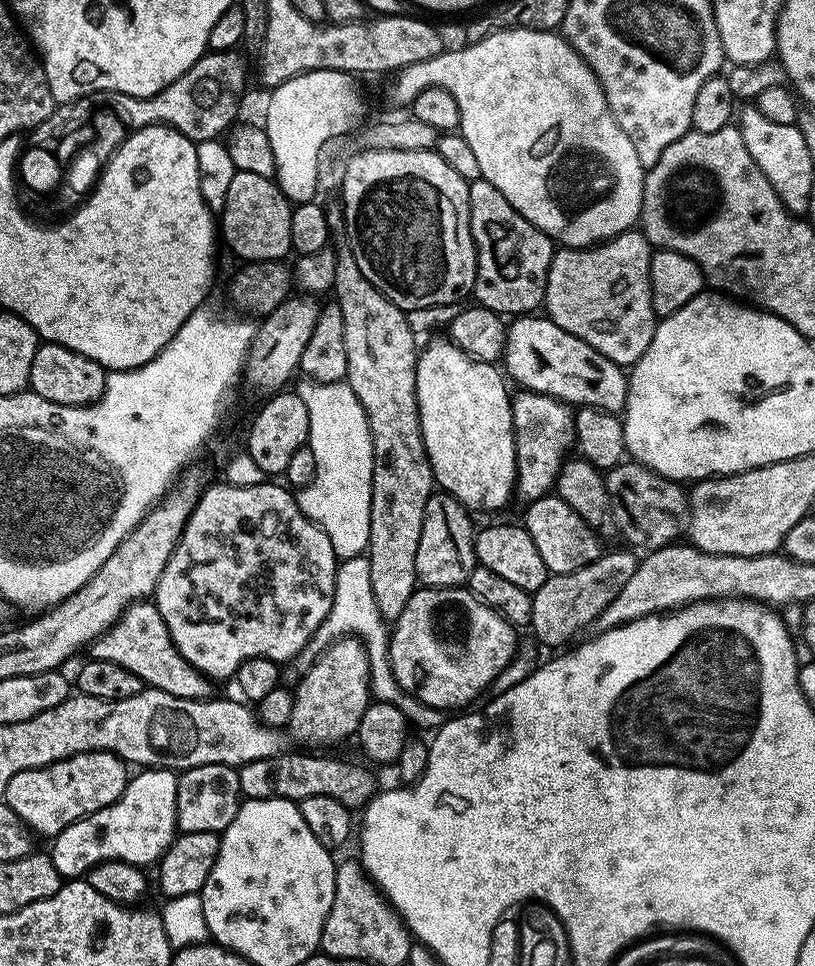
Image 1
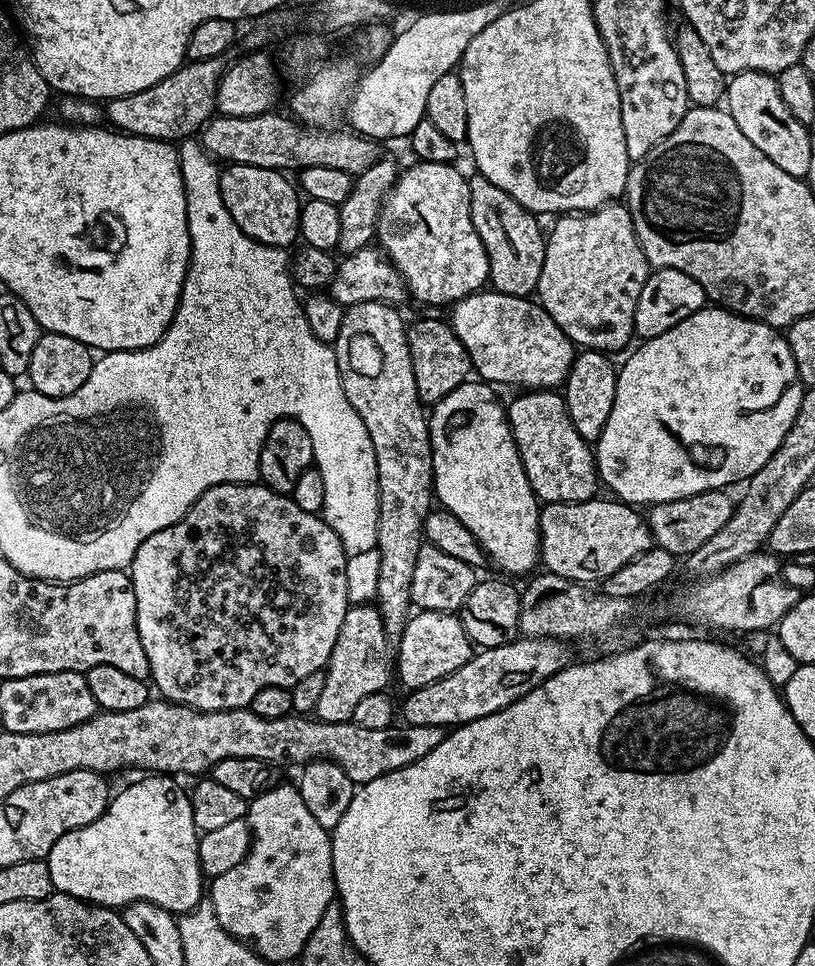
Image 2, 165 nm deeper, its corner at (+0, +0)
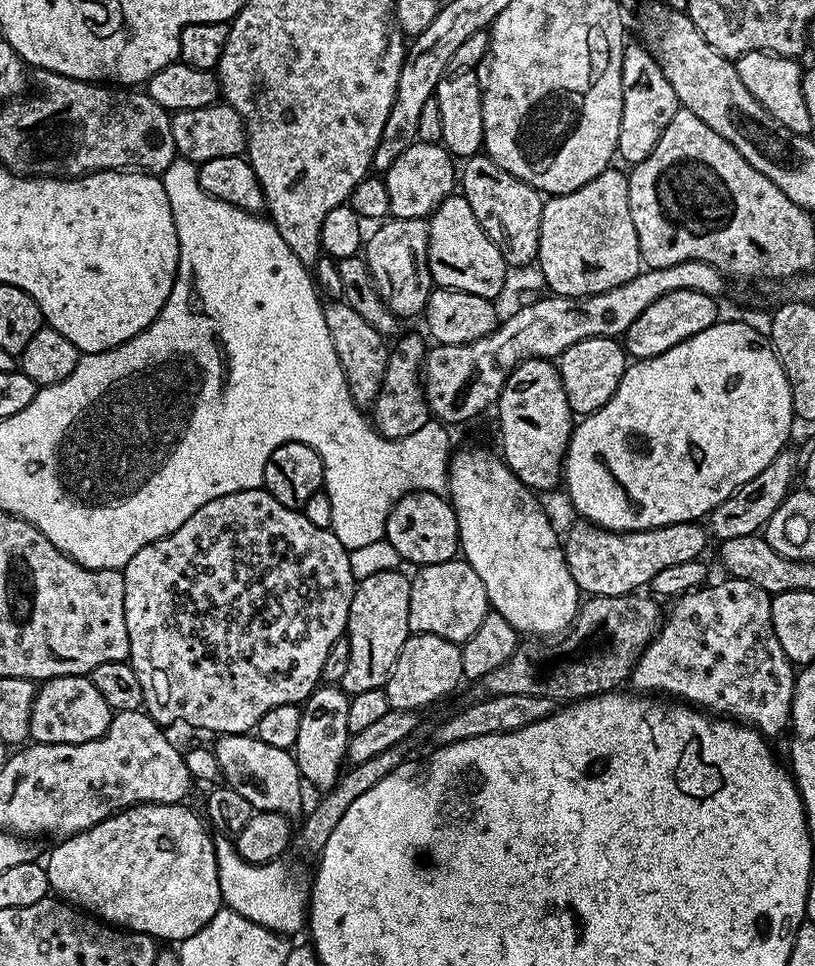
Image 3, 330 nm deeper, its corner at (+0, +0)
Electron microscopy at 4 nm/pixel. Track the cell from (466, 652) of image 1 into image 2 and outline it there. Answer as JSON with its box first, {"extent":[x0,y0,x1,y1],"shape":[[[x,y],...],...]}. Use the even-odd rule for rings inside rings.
{"extent":[398,611,474,690],"shape":[[[417,611],[404,627],[402,638],[398,641],[398,648],[400,648],[398,672],[400,668],[400,680],[408,690],[421,688],[430,682],[438,682],[438,678],[446,678],[446,674],[454,674],[454,670],[458,670],[458,666],[466,666],[466,662],[474,655],[474,645],[469,640],[459,615],[450,612]]]}

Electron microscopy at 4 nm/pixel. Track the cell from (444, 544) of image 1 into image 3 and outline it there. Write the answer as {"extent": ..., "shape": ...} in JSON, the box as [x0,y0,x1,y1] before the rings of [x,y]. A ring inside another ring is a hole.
{"extent":[408,558,490,645],"shape":[[[463,558],[425,564],[415,569],[416,576],[411,577],[410,586],[410,618],[408,631],[415,634],[438,634],[438,638],[453,640],[463,645],[482,626],[482,618],[490,611],[486,586],[482,586],[482,578],[474,574],[474,570]]]}

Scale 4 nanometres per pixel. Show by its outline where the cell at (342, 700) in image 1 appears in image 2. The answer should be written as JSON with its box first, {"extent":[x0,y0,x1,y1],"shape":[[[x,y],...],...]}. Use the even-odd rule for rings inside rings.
{"extent":[314,603,394,724],"shape":[[[375,603],[351,605],[346,618],[342,618],[342,630],[338,630],[334,650],[326,665],[324,672],[326,687],[322,689],[322,694],[318,698],[318,706],[314,713],[315,719],[324,720],[327,724],[347,724],[351,721],[354,709],[358,707],[358,702],[362,702],[362,698],[366,698],[366,694],[385,691],[389,687],[387,685],[388,671],[391,668],[393,671],[394,668],[394,656],[393,653],[392,656],[388,653],[388,647],[390,647],[390,641],[382,626],[382,618]]]}

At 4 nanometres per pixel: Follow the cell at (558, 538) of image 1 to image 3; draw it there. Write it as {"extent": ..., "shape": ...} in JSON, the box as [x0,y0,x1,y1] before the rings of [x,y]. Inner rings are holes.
{"extent":[563,522,710,597],"shape":[[[576,522],[568,532],[568,537],[563,537],[564,557],[566,566],[570,566],[570,574],[574,582],[580,587],[581,593],[589,597],[594,596],[627,596],[635,593],[636,588],[651,585],[654,574],[667,570],[670,566],[679,566],[682,562],[701,559],[705,554],[704,547],[710,541],[710,533],[703,523],[678,522],[661,528],[651,528],[641,532],[611,532],[600,528],[597,524]]]}

